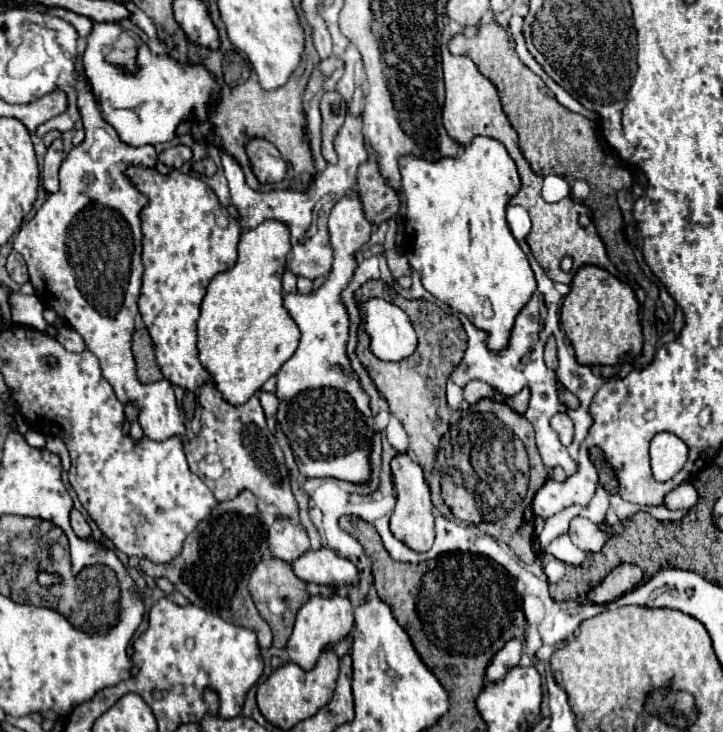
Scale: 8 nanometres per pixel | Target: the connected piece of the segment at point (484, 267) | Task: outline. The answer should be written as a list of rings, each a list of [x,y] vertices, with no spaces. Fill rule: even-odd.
[[[473,136],[473,140],[465,146],[465,152],[457,158],[443,156],[431,162],[421,156],[407,154],[399,160],[399,168],[405,194],[405,238],[401,248],[409,264],[421,274],[423,288],[453,310],[463,312],[477,328],[489,332],[487,344],[491,350],[505,348],[515,316],[535,292],[535,276],[529,260],[505,220],[505,208],[521,188],[513,158],[499,140],[491,136]],[[485,298],[491,312],[483,312]]]

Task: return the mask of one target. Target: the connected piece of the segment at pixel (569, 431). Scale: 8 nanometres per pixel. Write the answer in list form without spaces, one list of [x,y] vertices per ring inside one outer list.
[[[559,412],[551,418],[551,428],[557,432],[563,446],[569,446],[573,440],[573,422],[565,412]]]

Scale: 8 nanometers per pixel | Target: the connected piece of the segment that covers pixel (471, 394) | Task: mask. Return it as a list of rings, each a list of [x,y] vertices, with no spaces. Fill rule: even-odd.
[[[473,380],[469,382],[465,388],[463,388],[463,396],[469,404],[475,404],[479,402],[481,398],[495,398],[495,390],[487,384],[487,382],[481,382],[481,380]]]

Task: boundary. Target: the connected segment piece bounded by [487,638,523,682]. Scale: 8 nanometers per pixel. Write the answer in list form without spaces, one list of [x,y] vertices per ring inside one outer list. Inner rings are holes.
[[[511,638],[511,640],[495,654],[495,658],[491,660],[491,664],[489,664],[489,668],[487,668],[487,680],[489,680],[489,682],[501,680],[509,668],[513,668],[513,666],[519,664],[521,652],[523,652],[523,640]]]

